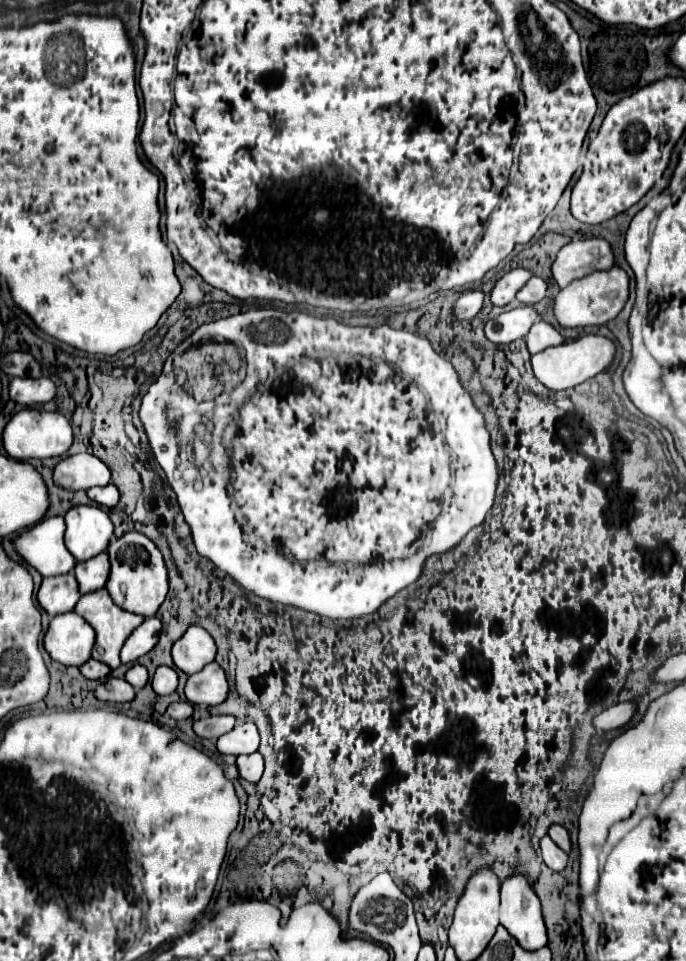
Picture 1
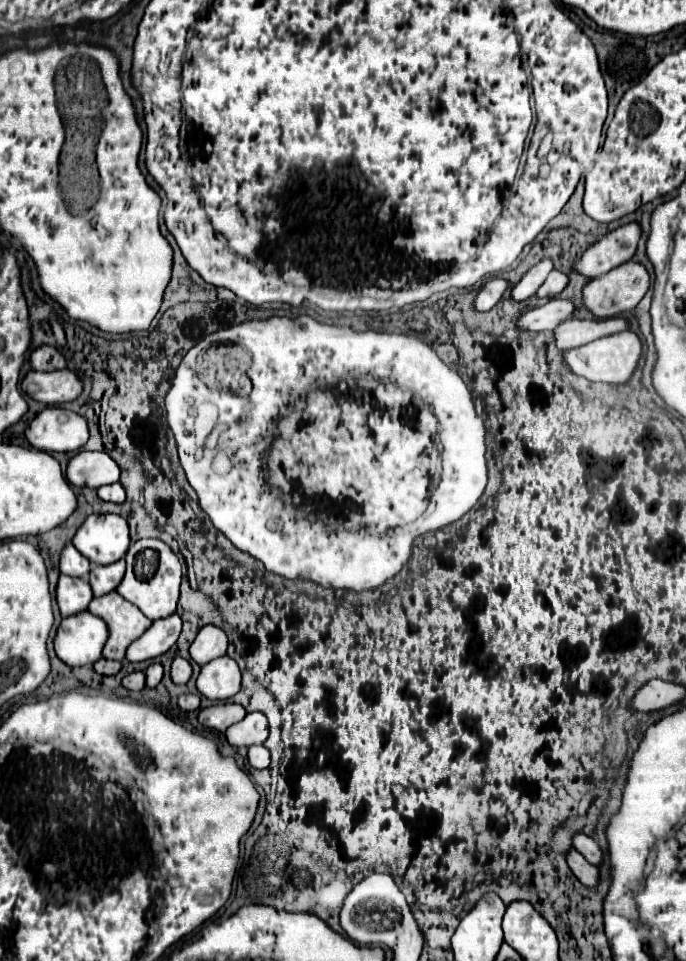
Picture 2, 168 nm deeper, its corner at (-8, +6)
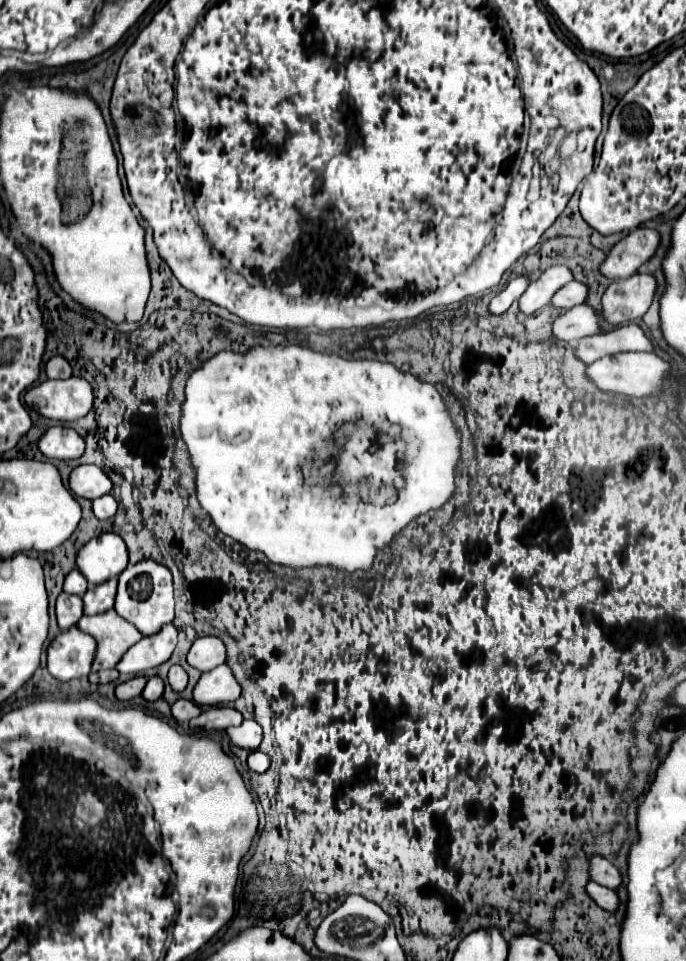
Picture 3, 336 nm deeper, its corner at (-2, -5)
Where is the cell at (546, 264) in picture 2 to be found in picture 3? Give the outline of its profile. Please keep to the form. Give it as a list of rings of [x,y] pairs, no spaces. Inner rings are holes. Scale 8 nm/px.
[[[556,265],[556,267],[550,267],[542,273],[540,279],[532,281],[530,287],[526,289],[526,293],[520,297],[520,309],[524,313],[534,313],[538,311],[540,307],[548,305],[550,299],[554,297],[554,293],[564,287],[566,283],[570,283],[574,279],[572,271],[566,267],[566,265]]]

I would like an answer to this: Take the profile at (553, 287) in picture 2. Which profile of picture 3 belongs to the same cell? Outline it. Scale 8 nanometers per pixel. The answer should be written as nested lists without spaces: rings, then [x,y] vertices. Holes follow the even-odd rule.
[[[572,281],[572,283],[564,285],[560,289],[560,293],[554,295],[552,305],[562,307],[562,309],[572,309],[574,305],[586,303],[586,297],[588,297],[588,287],[584,283],[580,283],[580,281]]]

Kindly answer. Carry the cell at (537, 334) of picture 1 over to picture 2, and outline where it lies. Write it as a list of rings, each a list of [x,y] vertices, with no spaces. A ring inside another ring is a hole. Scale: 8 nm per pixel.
[[[570,318],[566,322],[560,322],[554,328],[552,338],[560,350],[570,350],[570,348],[578,348],[582,344],[588,344],[592,340],[598,340],[602,336],[622,332],[626,328],[628,328],[628,322],[624,318],[608,318],[608,320]]]

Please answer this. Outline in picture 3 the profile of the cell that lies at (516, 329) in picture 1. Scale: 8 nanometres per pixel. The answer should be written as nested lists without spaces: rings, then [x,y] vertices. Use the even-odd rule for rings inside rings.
[[[578,305],[578,307],[566,311],[562,317],[558,317],[552,331],[554,331],[554,337],[576,343],[588,335],[602,333],[600,323],[602,323],[602,317],[594,307]]]

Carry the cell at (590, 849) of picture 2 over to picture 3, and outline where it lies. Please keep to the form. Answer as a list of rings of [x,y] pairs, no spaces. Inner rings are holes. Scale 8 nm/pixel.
[[[594,855],[590,859],[590,877],[592,877],[592,881],[596,881],[598,885],[604,885],[608,889],[618,889],[622,883],[622,875],[618,873],[618,869],[600,855]]]

